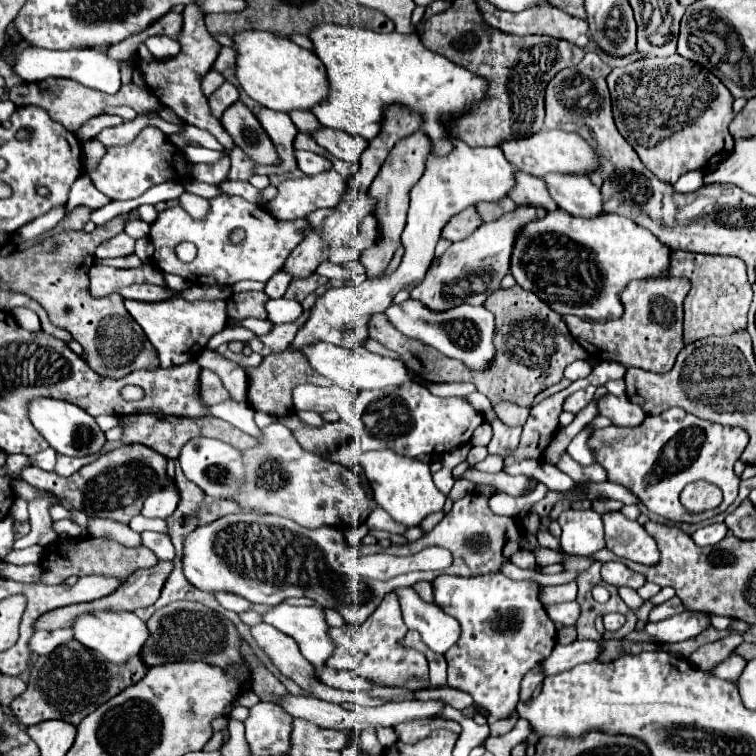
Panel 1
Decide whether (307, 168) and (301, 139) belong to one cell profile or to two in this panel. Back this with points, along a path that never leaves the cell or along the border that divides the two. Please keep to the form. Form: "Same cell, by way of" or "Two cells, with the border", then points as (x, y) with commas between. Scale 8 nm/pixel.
Two cells, with the border (295, 149), (313, 152), (328, 159)

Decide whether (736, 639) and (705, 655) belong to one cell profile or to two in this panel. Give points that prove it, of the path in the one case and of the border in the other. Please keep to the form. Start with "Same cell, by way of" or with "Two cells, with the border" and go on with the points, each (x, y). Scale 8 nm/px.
Same cell, by way of (721, 653)

